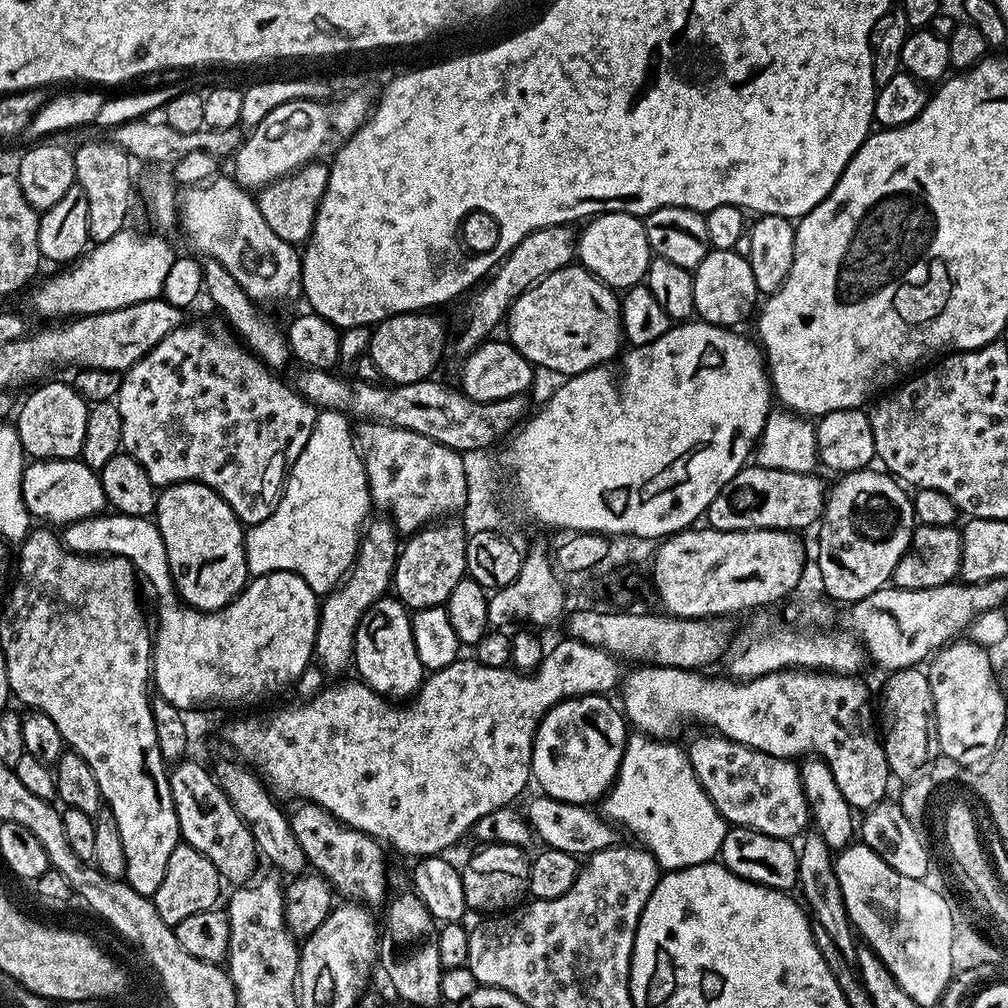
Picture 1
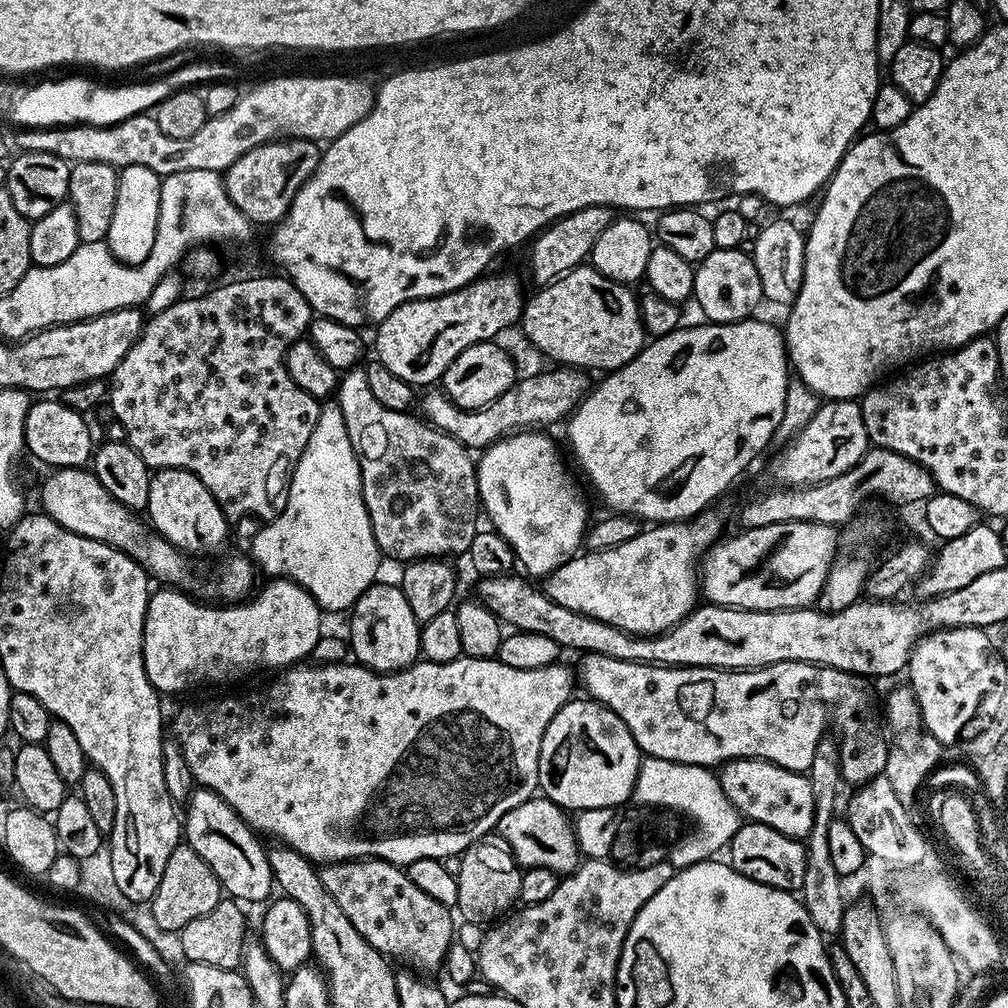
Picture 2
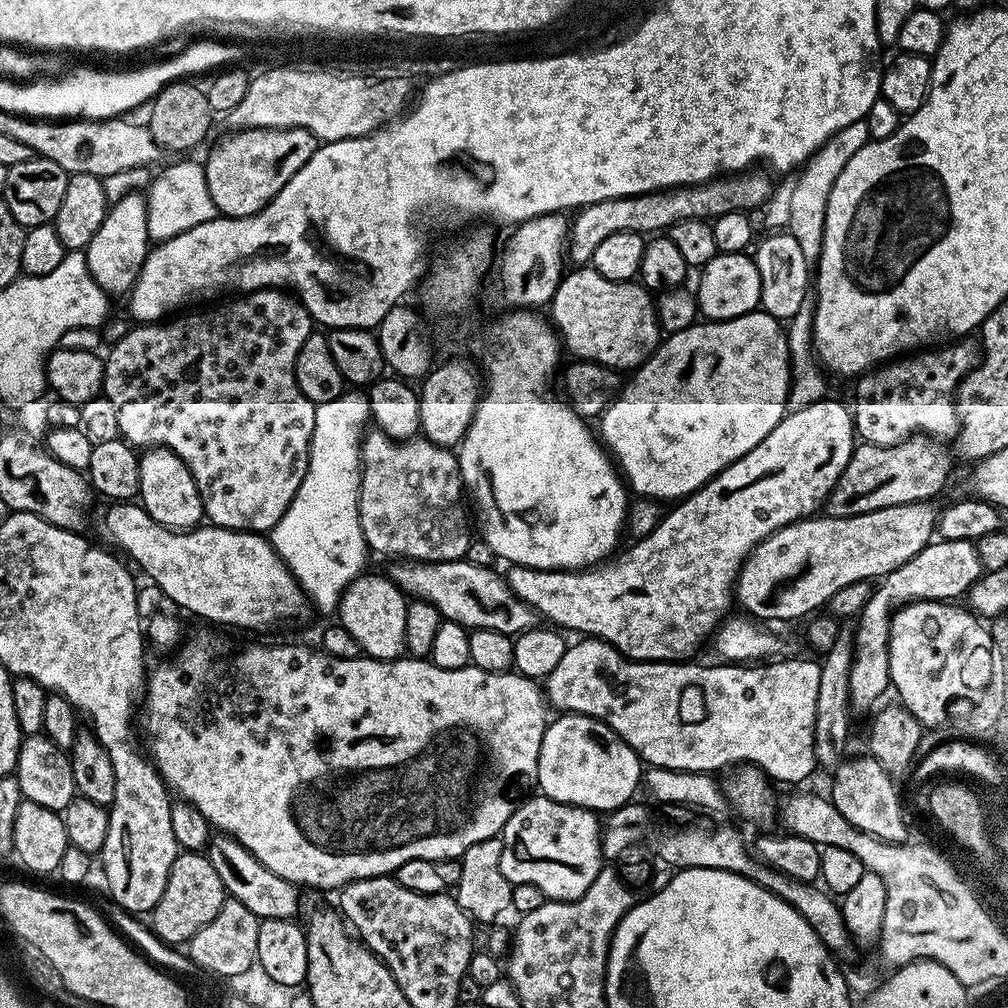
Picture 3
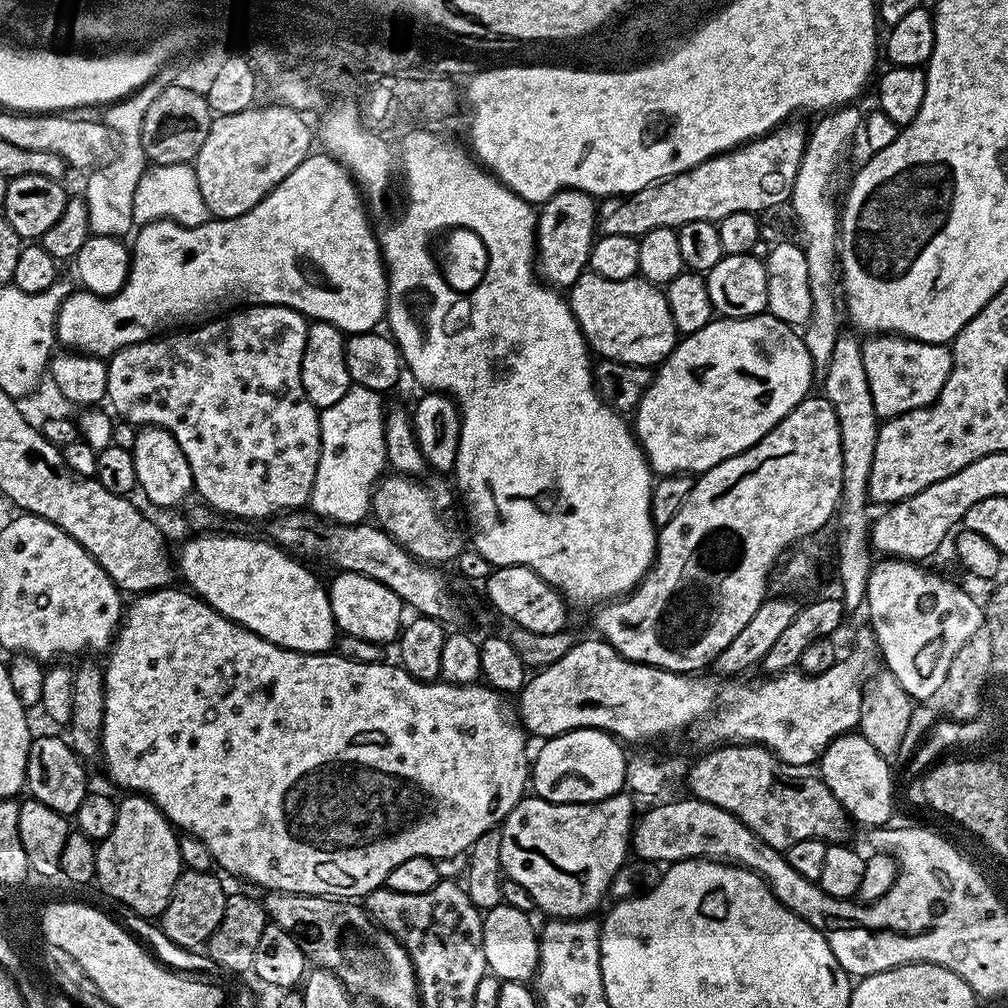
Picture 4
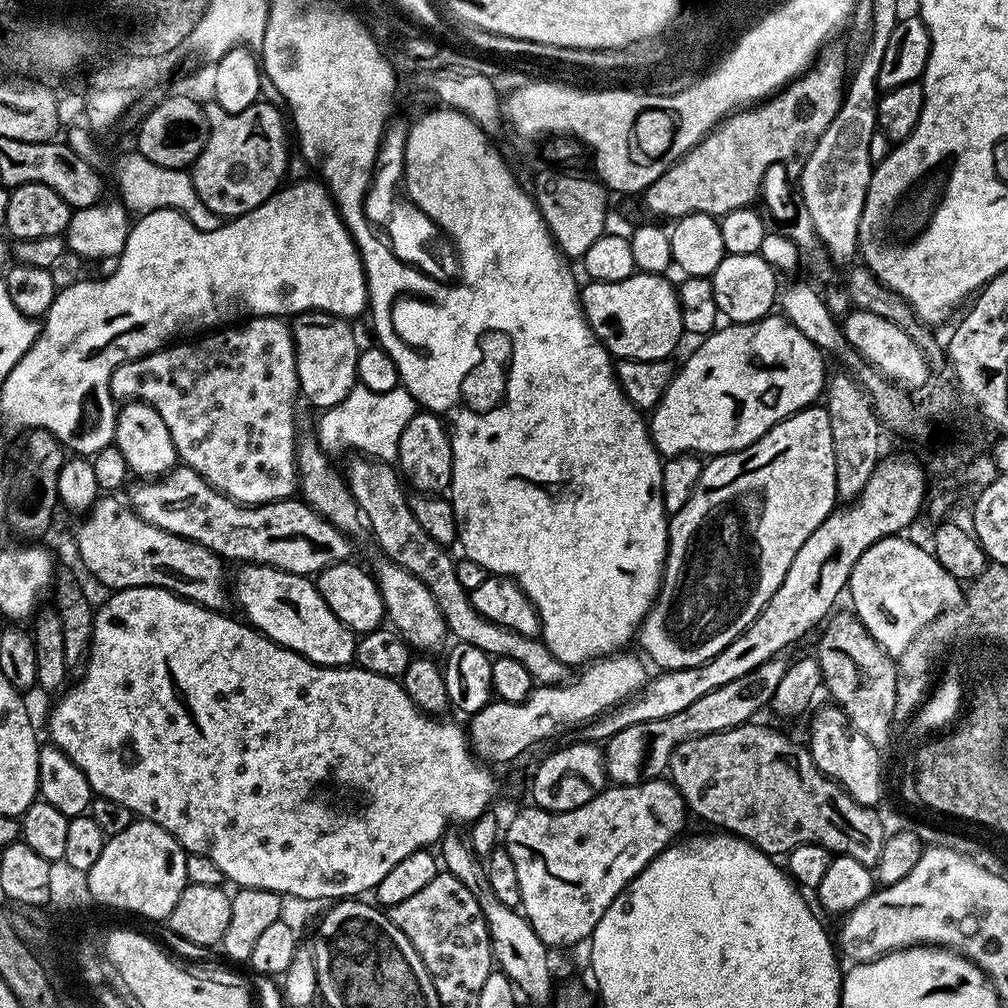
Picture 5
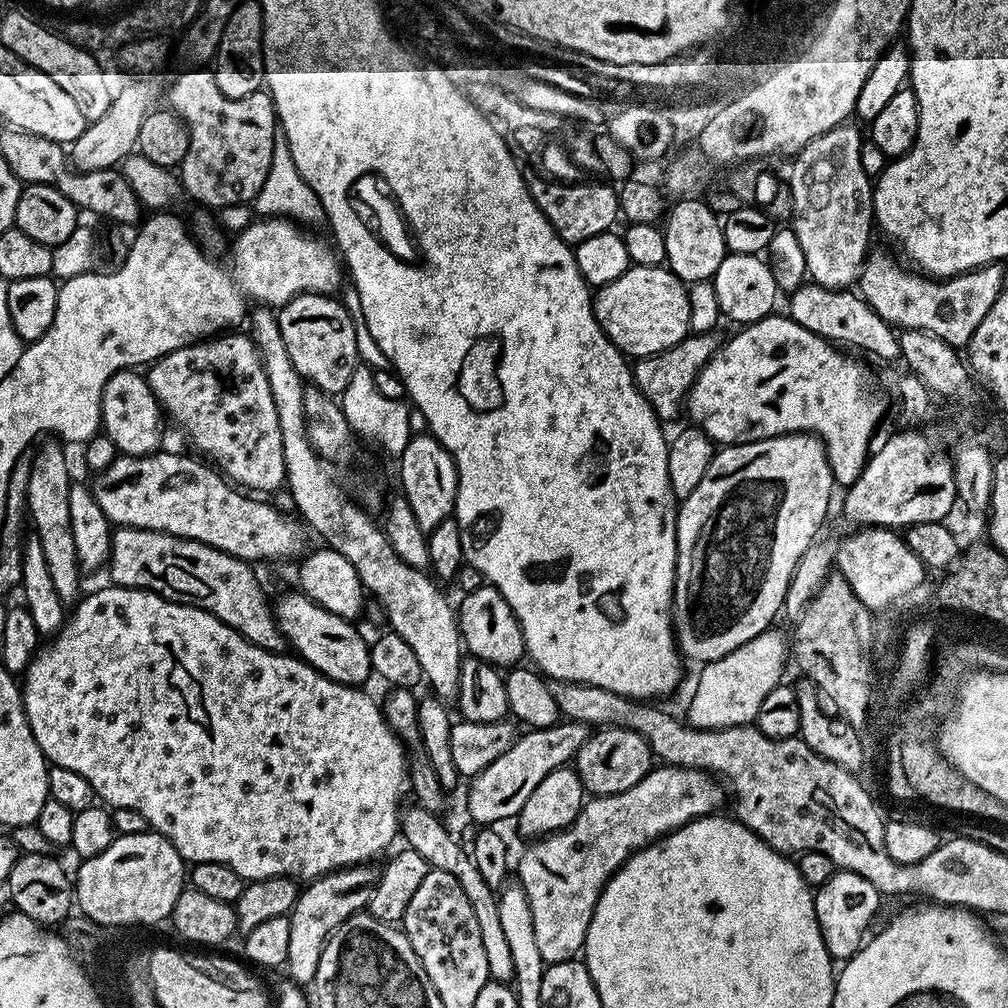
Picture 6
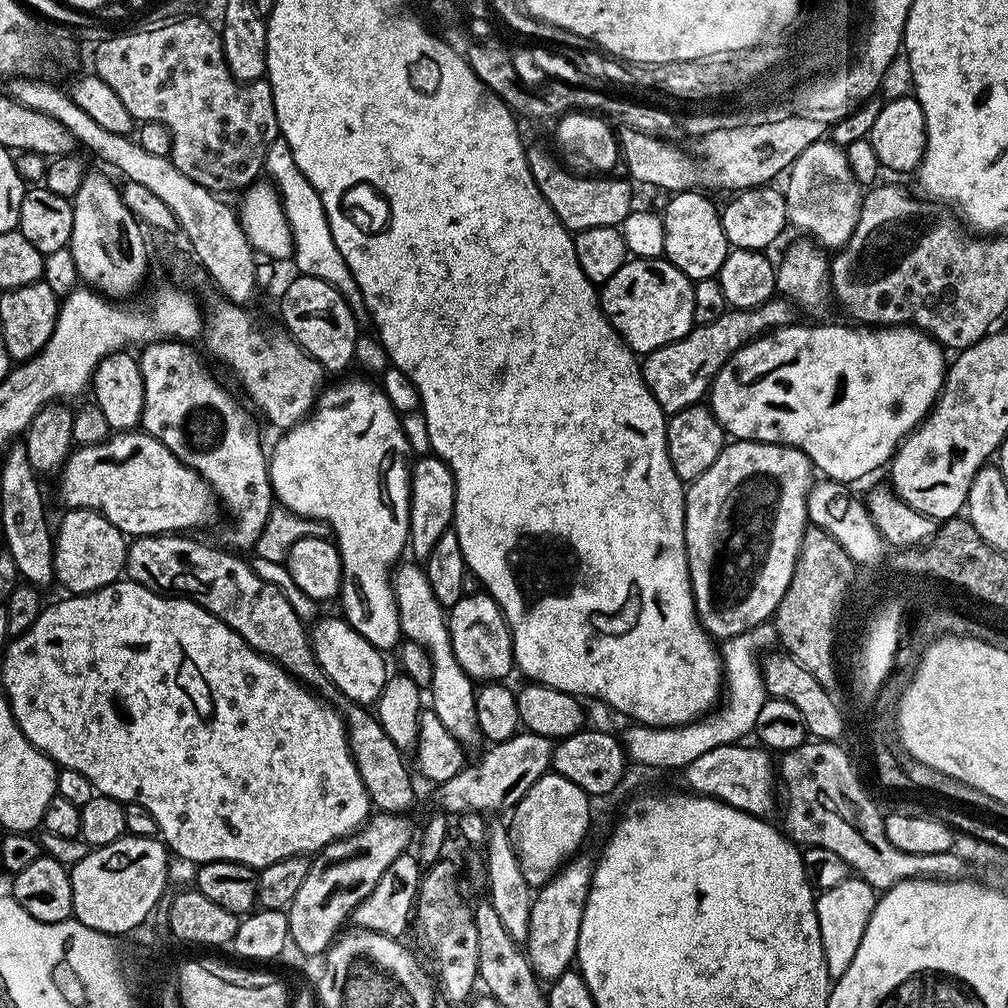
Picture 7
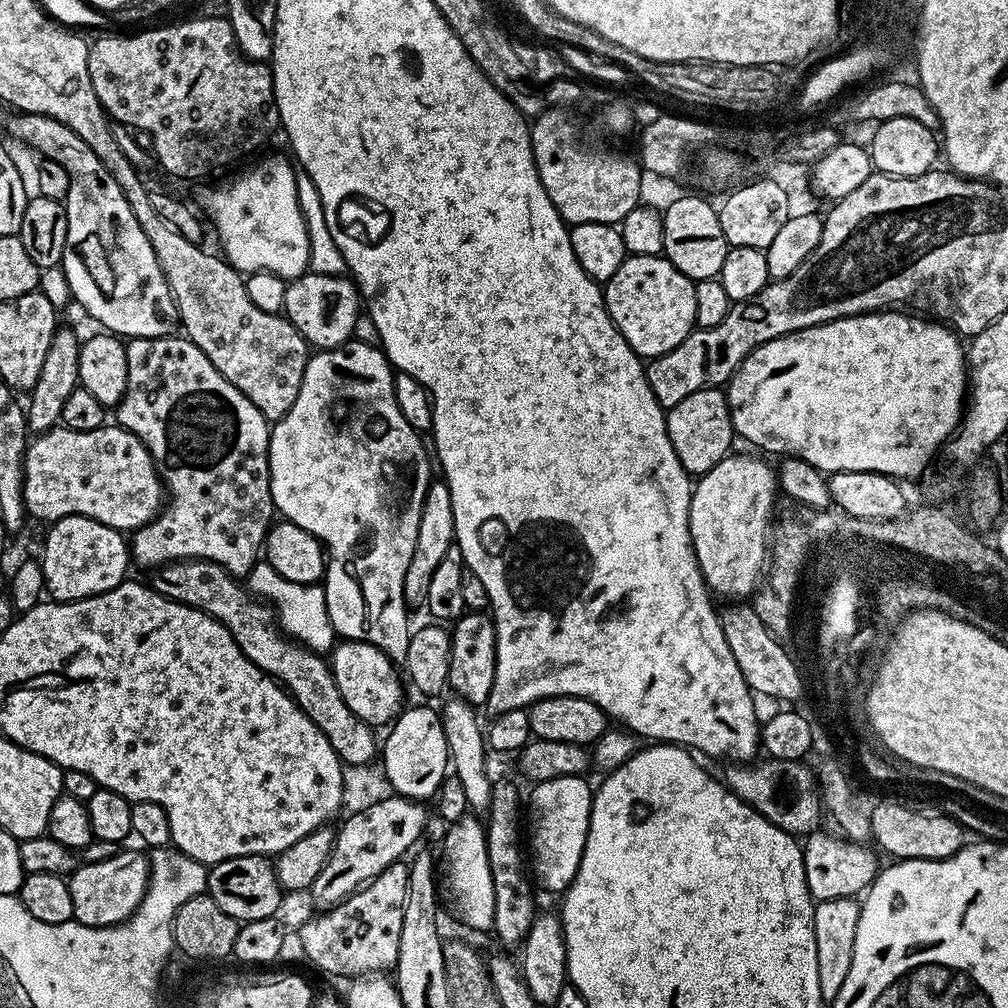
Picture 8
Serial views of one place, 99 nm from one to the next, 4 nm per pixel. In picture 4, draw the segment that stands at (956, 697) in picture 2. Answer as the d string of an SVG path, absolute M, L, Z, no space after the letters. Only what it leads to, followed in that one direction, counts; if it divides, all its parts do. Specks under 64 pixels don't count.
M896 557L879 559L873 565L867 578L865 605L870 616L868 624L875 634L877 649L886 664L885 669L912 700L936 690L946 674L950 656L960 648L960 644L975 639L984 625L981 603L977 603L962 587L922 569L915 561Z

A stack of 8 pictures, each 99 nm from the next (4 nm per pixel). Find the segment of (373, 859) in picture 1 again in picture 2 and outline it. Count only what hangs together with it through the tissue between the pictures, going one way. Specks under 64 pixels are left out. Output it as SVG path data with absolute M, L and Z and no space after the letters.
M342 860L339 864L326 864L319 869L322 886L330 890L330 898L342 906L342 914L350 918L354 930L366 938L374 950L378 950L385 958L393 961L405 960L407 967L417 974L429 974L439 969L452 951L452 912L449 905L430 898L430 894L422 894L414 882L410 882L407 871L401 865L391 864L385 860Z

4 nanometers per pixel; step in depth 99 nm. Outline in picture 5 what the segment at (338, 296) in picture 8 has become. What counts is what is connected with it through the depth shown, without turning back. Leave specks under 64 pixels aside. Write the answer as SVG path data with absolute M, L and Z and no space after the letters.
M302 312L291 321L292 337L296 343L296 369L298 370L298 382L300 383L300 396L308 399L316 407L316 410L333 408L350 394L352 388L357 387L356 336L347 319L342 316L331 316L328 312Z

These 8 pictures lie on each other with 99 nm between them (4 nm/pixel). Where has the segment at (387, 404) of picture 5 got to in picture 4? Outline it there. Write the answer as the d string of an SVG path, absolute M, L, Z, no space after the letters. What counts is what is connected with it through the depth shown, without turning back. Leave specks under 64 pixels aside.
M353 386L334 406L320 412L320 457L310 497L315 515L338 524L358 524L369 519L374 485L388 463L384 400L381 393Z

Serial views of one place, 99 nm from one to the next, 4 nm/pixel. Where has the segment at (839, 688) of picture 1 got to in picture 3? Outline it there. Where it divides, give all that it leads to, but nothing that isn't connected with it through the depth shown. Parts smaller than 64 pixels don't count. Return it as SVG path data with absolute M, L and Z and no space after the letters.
M580 638L580 640L575 644L575 642L569 643L566 654L562 654L561 660L558 661L558 666L554 666L554 670L548 677L546 677L546 696L550 701L551 707L555 709L557 713L560 714L571 714L574 712L581 712L584 716L593 716L599 720L605 720L612 729L614 729L619 736L623 738L631 748L636 751L636 755L640 757L641 761L645 765L651 766L653 768L668 768L671 771L680 772L702 772L709 774L716 774L719 768L727 769L729 766L739 766L741 764L754 764L760 767L765 774L767 774L773 781L779 782L781 780L784 784L796 784L799 780L804 780L808 775L811 774L812 768L817 767L815 758L815 742L814 742L814 728L815 728L815 718L816 718L816 707L818 706L818 686L819 686L819 674L820 674L820 664L815 660L780 660L777 659L775 662L764 662L759 666L737 666L732 662L720 662L717 668L711 668L708 664L692 664L696 662L645 662L643 660L629 660L626 656L621 656L617 648L613 648L612 645L606 643L605 640L597 640L595 638Z

